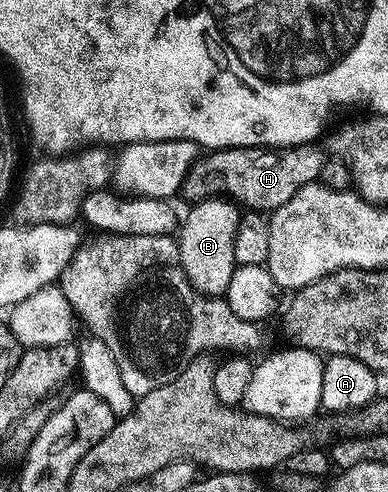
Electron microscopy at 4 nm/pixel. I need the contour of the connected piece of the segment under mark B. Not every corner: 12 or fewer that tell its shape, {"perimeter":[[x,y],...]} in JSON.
{"perimeter":[[225,195],[188,206],[176,238],[198,293],[223,295],[243,216]]}

